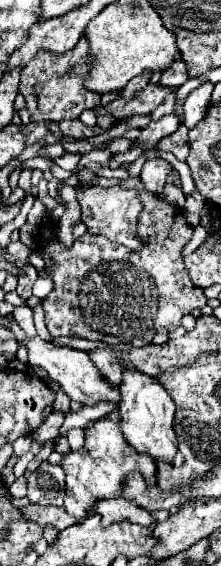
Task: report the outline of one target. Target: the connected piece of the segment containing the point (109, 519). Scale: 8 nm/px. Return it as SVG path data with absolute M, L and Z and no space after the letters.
M109 498L109 500L97 500L97 508L93 508L93 514L101 514L103 526L111 526L115 522L143 522L145 524L145 510L129 504L125 498Z

